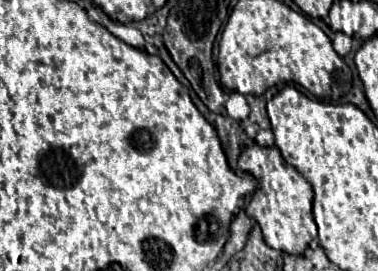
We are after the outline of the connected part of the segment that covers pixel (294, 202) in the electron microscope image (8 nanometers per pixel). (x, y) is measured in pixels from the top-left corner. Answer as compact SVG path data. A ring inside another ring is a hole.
M249 145L239 157L239 169L257 179L257 191L245 213L259 223L265 243L287 255L303 255L309 243L317 239L317 225L311 213L313 189L309 181L293 165L285 163L277 147Z

